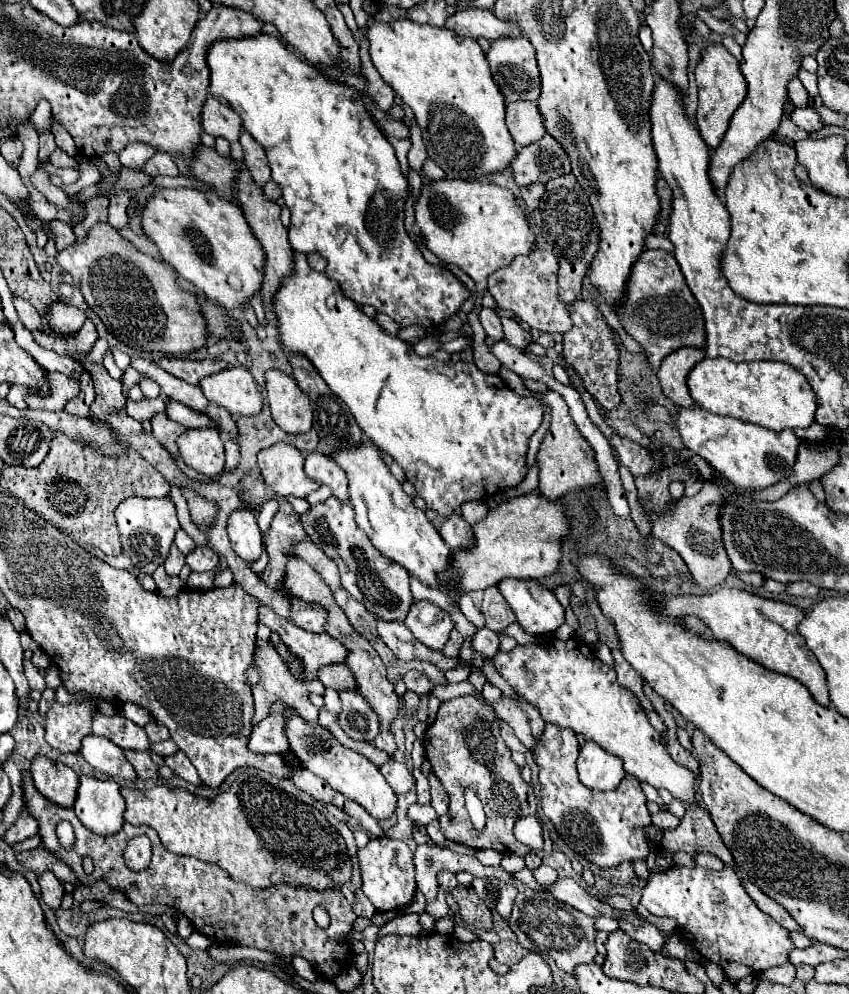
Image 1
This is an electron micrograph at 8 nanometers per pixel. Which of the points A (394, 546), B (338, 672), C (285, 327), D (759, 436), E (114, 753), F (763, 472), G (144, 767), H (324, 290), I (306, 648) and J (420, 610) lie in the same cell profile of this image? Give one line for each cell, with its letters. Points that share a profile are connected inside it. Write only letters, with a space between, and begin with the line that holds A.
A
B
C H
D F
E
G
I
J

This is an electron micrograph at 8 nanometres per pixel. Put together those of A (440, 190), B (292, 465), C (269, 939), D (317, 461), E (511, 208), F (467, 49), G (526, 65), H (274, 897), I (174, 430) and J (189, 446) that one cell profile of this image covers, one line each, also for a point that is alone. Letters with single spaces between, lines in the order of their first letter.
A E
B
C H
D
F
G
I
J

